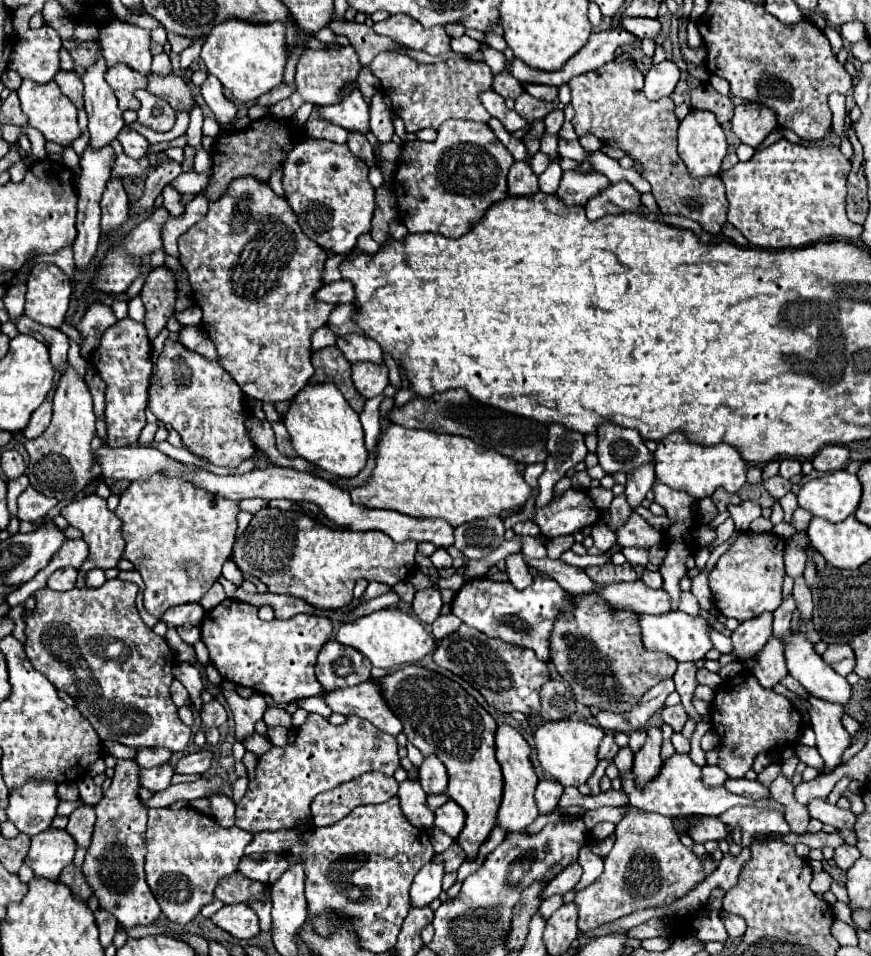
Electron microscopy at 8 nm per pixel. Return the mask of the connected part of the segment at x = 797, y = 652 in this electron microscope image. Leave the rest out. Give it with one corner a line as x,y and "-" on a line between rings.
791,634
785,646
787,668
793,678
811,694
813,698
847,706
851,700
851,684
847,678
839,676
821,656
815,654
813,644
803,634

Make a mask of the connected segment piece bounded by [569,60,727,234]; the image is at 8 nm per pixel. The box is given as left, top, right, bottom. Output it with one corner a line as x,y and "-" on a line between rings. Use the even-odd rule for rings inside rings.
607,62
599,70
589,70
587,74
579,74
569,80
571,88
571,106
575,110
573,126
579,136
585,132
593,132
603,144
625,150
631,158
643,164
643,178
653,186
653,196
663,214
679,214
691,218
701,224
701,228
709,234
719,234
723,224
727,222
727,200
725,200
725,186
719,174
707,178
693,178
677,154
677,126
679,120
673,114
673,100
661,98
659,102
649,102
643,94
643,74
639,68
629,66
627,62

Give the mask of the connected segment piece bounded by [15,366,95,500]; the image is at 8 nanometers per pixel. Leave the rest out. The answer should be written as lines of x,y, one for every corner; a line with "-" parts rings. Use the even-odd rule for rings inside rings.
67,366
67,370
59,378
59,386
53,396
53,418
49,428
33,440
23,440
21,434
15,434
19,442
25,444
29,452
29,466
25,470
31,486
41,494
57,500
71,500
79,490
83,490
93,478
89,474
91,468
91,452
89,444
95,436
95,414
93,400
85,380
77,376
77,372

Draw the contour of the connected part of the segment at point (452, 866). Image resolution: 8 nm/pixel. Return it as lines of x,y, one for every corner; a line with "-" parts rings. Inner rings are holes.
453,842
445,852
441,852
441,854
435,854
435,860
445,860
445,872
453,872
453,870
457,870
463,862
465,862
465,854
463,854
463,848
457,844
457,842

